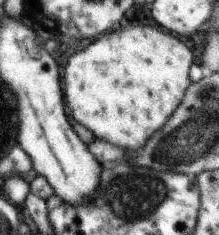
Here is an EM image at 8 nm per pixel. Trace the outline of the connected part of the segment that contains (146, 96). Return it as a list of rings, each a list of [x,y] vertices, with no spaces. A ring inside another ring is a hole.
[[[128,21],[124,24],[123,28],[117,31],[112,31],[108,34],[104,33],[103,35],[99,35],[91,40],[86,48],[79,51],[77,50],[76,54],[72,54],[72,56],[70,56],[70,60],[68,60],[68,64],[66,64],[64,72],[62,72],[64,76],[64,100],[66,101],[66,106],[70,108],[72,118],[74,118],[74,120],[78,120],[80,124],[84,124],[90,132],[94,132],[94,136],[96,136],[96,138],[106,140],[106,142],[110,142],[110,144],[114,144],[114,146],[120,146],[120,148],[138,148],[138,146],[144,146],[144,144],[146,144],[146,140],[148,140],[154,132],[159,131],[160,128],[166,124],[166,120],[170,118],[170,114],[178,108],[178,104],[180,104],[180,100],[182,100],[182,96],[184,96],[186,88],[188,88],[192,83],[188,73],[190,66],[192,66],[194,62],[197,62],[196,47],[194,44],[188,44],[187,40],[181,39],[176,35],[169,34],[168,32],[162,32],[162,30],[156,29],[156,26]]]

